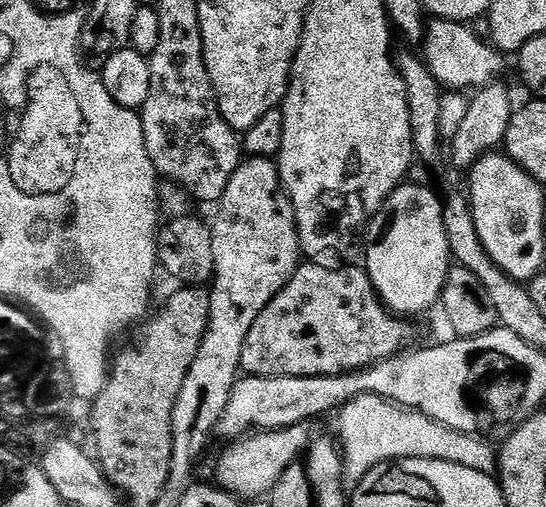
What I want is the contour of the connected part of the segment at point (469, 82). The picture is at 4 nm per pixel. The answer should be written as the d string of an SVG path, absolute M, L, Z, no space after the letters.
M432 17L427 20L422 58L441 88L452 93L468 93L473 89L487 87L489 83L497 82L504 71L505 56L491 42L477 35L469 24L455 23L449 19Z

